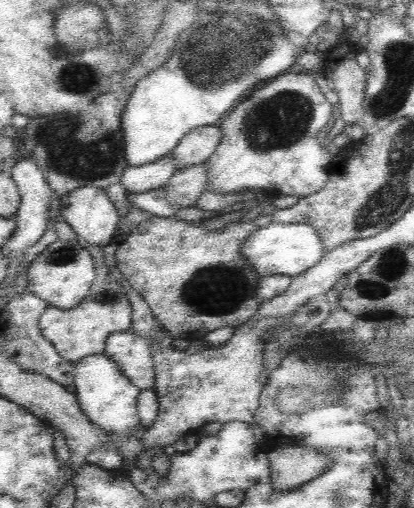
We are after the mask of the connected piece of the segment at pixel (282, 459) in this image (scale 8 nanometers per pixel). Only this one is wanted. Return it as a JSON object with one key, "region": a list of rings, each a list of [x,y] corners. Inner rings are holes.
{"region":[[[277,445],[269,454],[271,480],[276,489],[291,491],[323,475],[333,460],[327,452],[303,445]]]}

